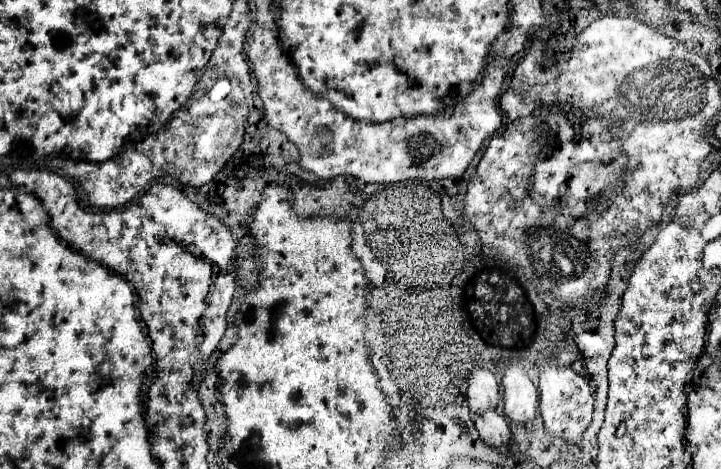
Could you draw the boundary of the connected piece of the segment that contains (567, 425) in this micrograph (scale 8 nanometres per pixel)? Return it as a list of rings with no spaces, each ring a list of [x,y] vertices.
[[[545,358],[539,364],[539,404],[541,404],[541,416],[545,422],[545,428],[569,442],[579,442],[585,428],[591,424],[593,414],[593,398],[591,390],[585,378],[581,378],[573,368],[559,366],[551,358]]]

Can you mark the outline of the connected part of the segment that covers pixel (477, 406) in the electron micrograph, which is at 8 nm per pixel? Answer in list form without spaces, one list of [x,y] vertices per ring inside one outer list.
[[[475,368],[467,378],[467,402],[471,412],[495,408],[499,400],[499,386],[495,374],[487,368]]]

